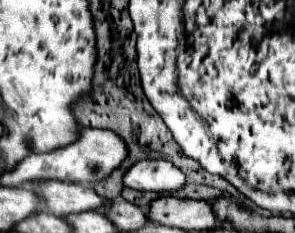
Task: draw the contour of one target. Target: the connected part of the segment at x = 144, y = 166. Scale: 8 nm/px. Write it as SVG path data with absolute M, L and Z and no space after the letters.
M144 160L134 164L126 176L124 186L134 190L152 190L152 192L174 192L186 186L186 176L182 170L172 166L166 160Z

